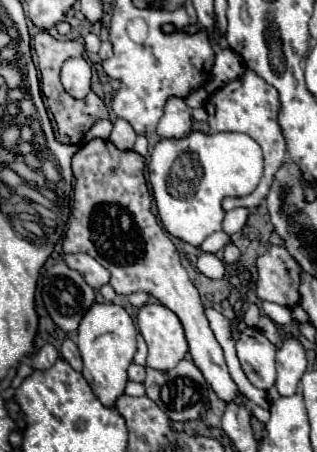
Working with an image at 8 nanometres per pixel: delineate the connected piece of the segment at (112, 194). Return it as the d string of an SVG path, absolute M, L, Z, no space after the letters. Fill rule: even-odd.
M92 139L84 147L78 149L78 153L72 159L74 199L72 199L72 213L68 219L68 229L64 233L62 251L64 253L88 253L90 257L94 257L102 267L106 267L110 271L110 285L114 287L116 293L130 295L130 293L144 291L144 293L156 297L170 311L174 311L186 331L186 339L190 345L190 355L192 355L194 365L202 371L206 383L214 389L214 393L224 403L230 403L236 397L240 397L238 385L232 381L232 377L228 373L222 347L216 341L216 337L210 329L210 323L204 315L204 305L200 301L200 293L192 285L186 269L180 263L180 253L178 253L176 245L170 241L170 237L158 225L154 213L150 211L152 197L148 193L148 185L144 179L144 167L146 167L146 161L142 155L138 155L136 151L122 151L122 149L114 147L114 143L104 141L104 139Z

